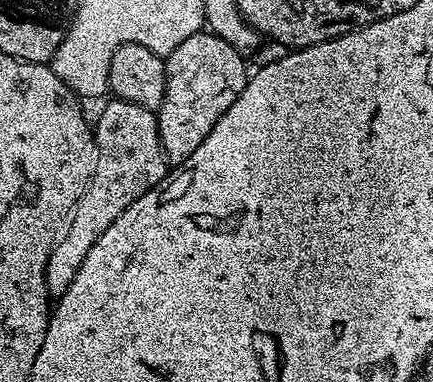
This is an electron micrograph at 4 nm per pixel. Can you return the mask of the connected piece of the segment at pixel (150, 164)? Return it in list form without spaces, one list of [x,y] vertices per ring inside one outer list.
[[[114,98],[106,104],[98,114],[98,126],[96,122],[93,127],[94,142],[98,145],[94,175],[80,200],[70,210],[64,229],[48,256],[46,292],[54,300],[68,292],[68,284],[72,284],[76,272],[80,272],[80,264],[84,264],[84,256],[88,256],[92,244],[96,244],[96,240],[108,232],[108,224],[112,224],[112,220],[116,220],[124,208],[140,200],[144,192],[156,188],[156,184],[160,184],[168,173],[166,153],[160,144],[157,113],[140,108],[140,104],[125,102],[123,98]]]

